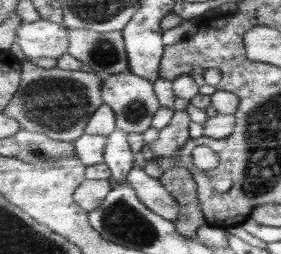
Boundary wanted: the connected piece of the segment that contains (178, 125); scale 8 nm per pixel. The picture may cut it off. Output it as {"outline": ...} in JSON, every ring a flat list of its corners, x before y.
{"outline":[[187,110,177,111,173,122,167,128,163,128,160,137,151,144,153,151,158,155,177,154,192,139,189,134,191,120,191,115]]}

